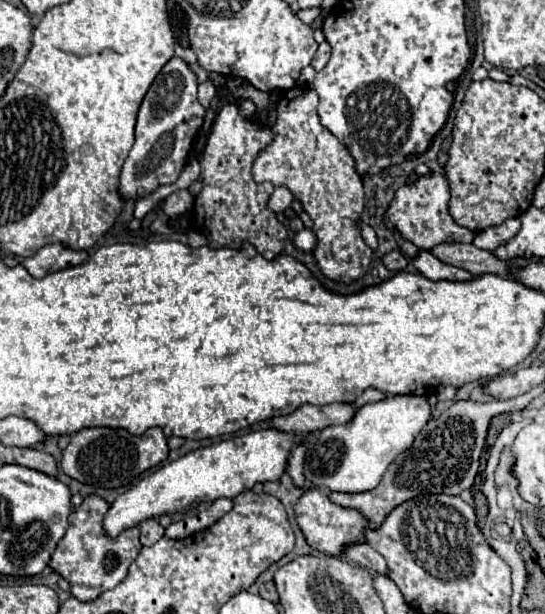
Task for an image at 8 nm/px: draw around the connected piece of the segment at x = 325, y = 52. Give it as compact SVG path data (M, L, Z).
M321 42L321 44L319 44L319 48L317 48L317 52L315 52L315 58L313 58L311 66L319 72L319 70L327 64L329 56L331 56L331 46L329 46L329 42Z

